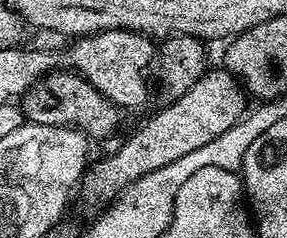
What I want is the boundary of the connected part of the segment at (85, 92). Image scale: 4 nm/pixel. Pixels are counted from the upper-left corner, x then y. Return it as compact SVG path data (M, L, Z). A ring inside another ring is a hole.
M67 68L52 70L42 81L26 90L21 99L21 109L27 122L46 126L74 126L92 139L109 137L118 128L121 114L120 107L97 92L89 80Z

